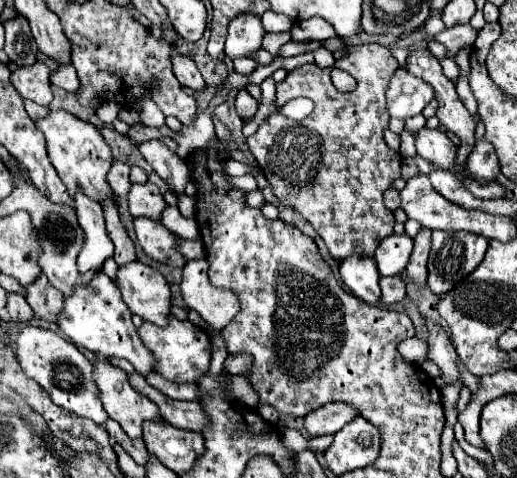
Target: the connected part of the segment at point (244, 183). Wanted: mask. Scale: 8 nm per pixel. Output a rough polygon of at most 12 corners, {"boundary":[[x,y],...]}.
{"boundary":[[251,175],[231,177],[231,183],[247,193],[257,189]]}

